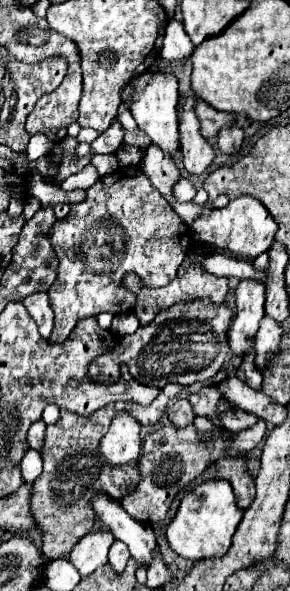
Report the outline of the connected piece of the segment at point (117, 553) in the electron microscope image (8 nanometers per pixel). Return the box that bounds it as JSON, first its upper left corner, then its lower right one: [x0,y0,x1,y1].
[110,542,130,572]

